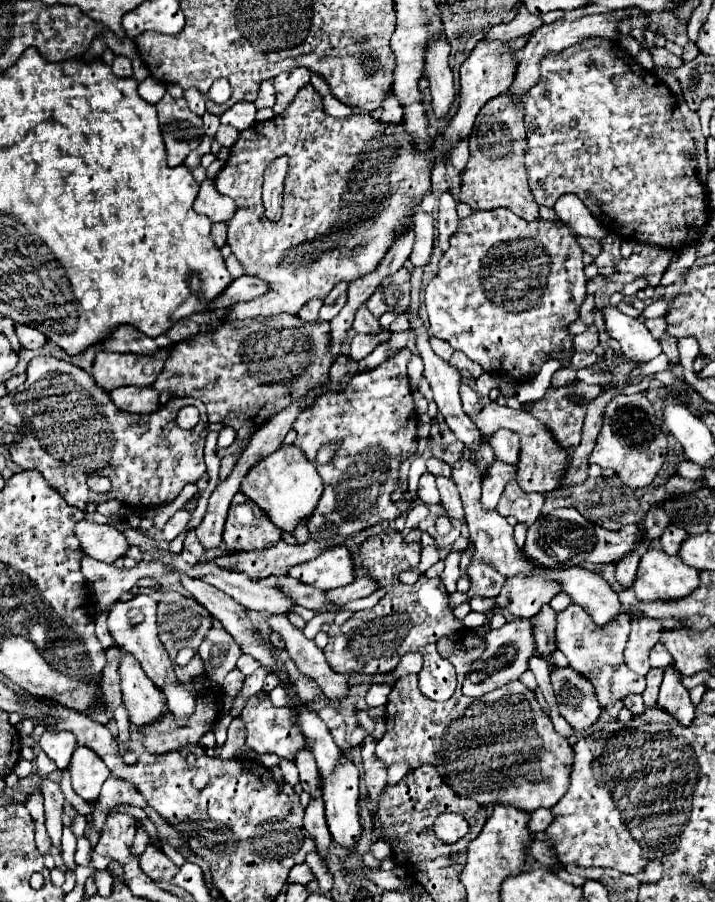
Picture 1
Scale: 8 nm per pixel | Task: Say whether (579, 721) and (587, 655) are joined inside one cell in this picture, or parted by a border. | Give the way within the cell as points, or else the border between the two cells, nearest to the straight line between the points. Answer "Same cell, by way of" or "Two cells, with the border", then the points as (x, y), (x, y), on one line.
Two cells, with the border (570, 667), (585, 676), (585, 678), (588, 678), (589, 682), (593, 684), (602, 708)

